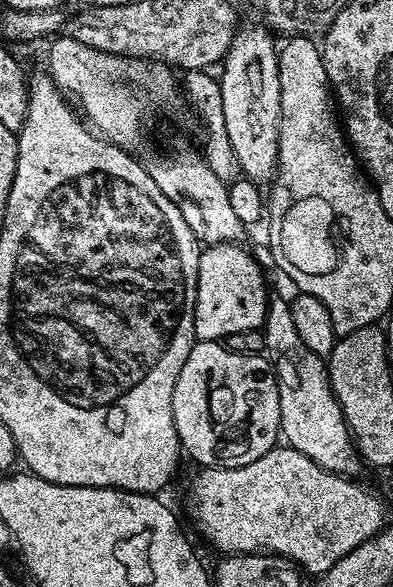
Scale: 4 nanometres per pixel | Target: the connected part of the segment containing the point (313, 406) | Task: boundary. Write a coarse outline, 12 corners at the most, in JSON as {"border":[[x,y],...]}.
{"border":[[273,296],[264,316],[280,432],[318,467],[359,478],[328,366]]}

